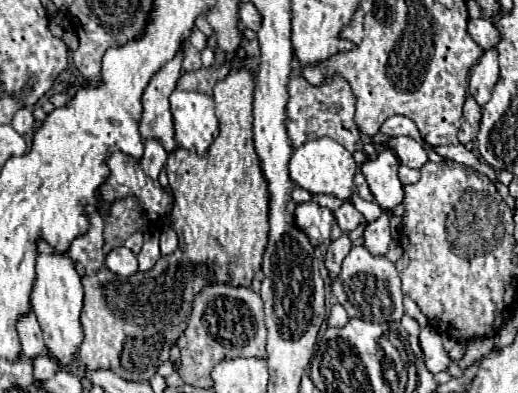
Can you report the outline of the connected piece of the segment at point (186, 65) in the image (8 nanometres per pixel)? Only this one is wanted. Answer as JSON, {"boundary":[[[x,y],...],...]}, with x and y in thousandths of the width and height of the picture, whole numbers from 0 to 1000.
{"boundary":[[[361,117],[357,127],[353,127],[353,178],[361,183],[361,178],[384,178],[388,173],[388,132],[380,127],[380,122],[373,122],[373,117]]]}

